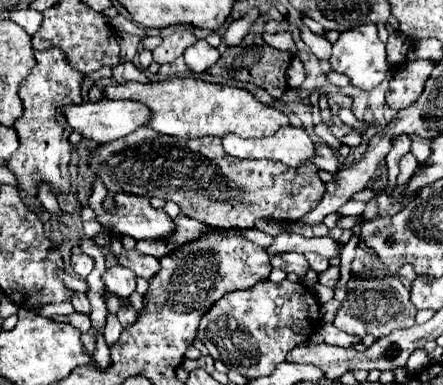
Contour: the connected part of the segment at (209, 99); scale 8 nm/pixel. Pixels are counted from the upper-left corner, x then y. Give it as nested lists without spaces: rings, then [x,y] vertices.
[[[174,77],[164,81],[150,81],[150,83],[122,83],[122,85],[108,85],[106,97],[110,99],[134,99],[144,103],[152,111],[152,119],[148,125],[164,135],[182,137],[182,139],[196,139],[206,135],[224,135],[236,133],[240,137],[264,137],[276,133],[280,127],[290,125],[288,117],[258,101],[250,91],[230,85],[208,83],[194,77]]]

